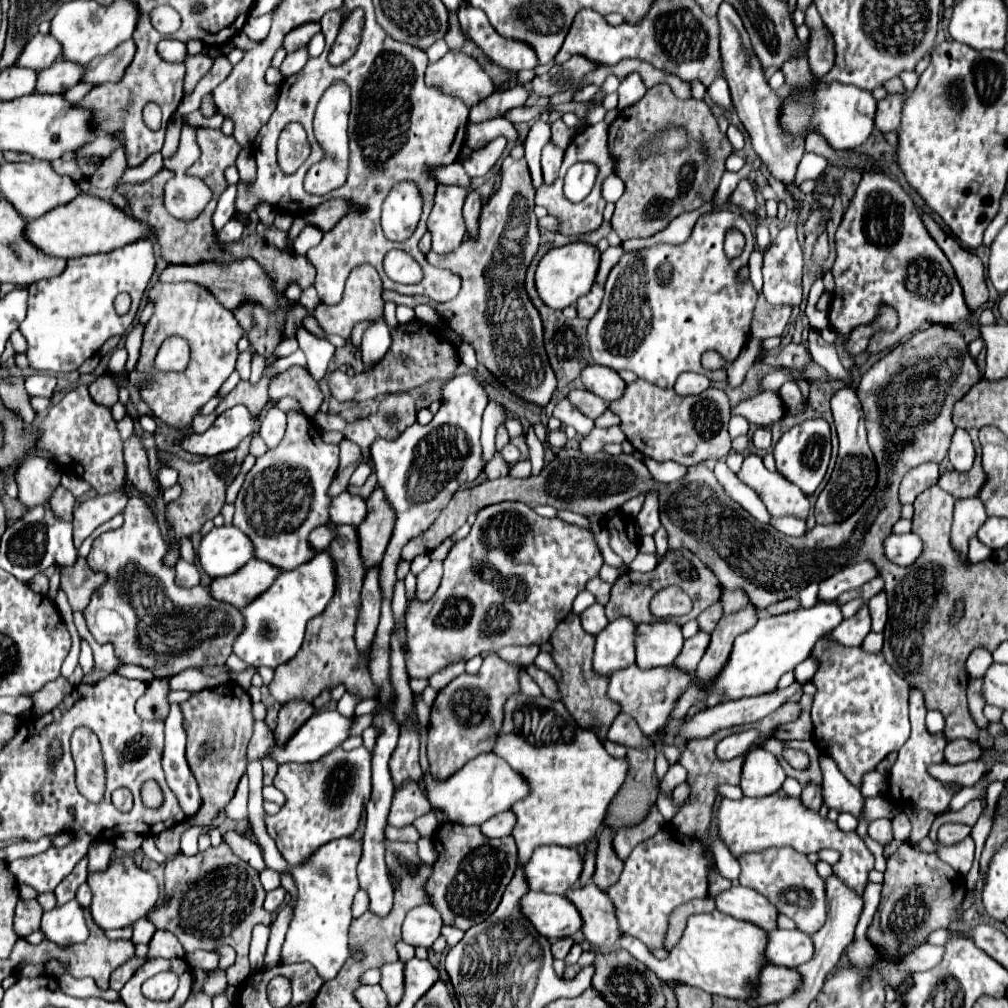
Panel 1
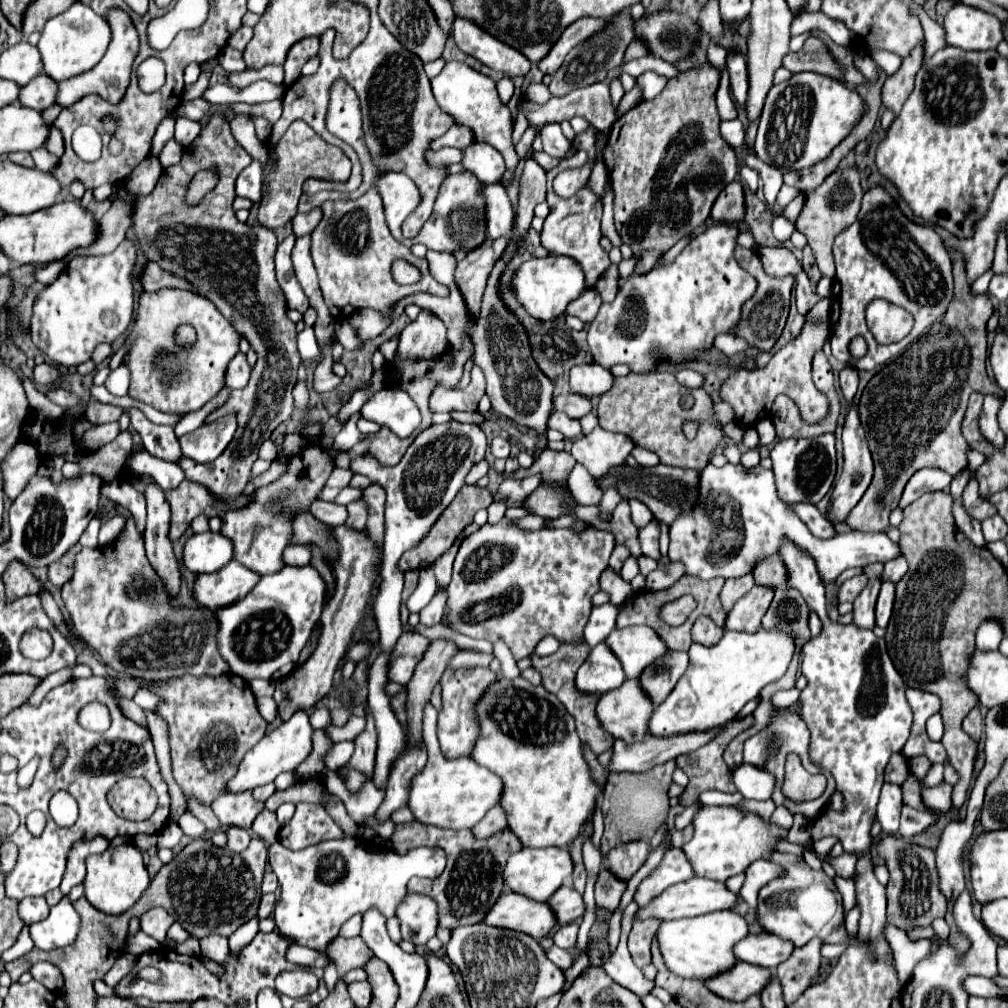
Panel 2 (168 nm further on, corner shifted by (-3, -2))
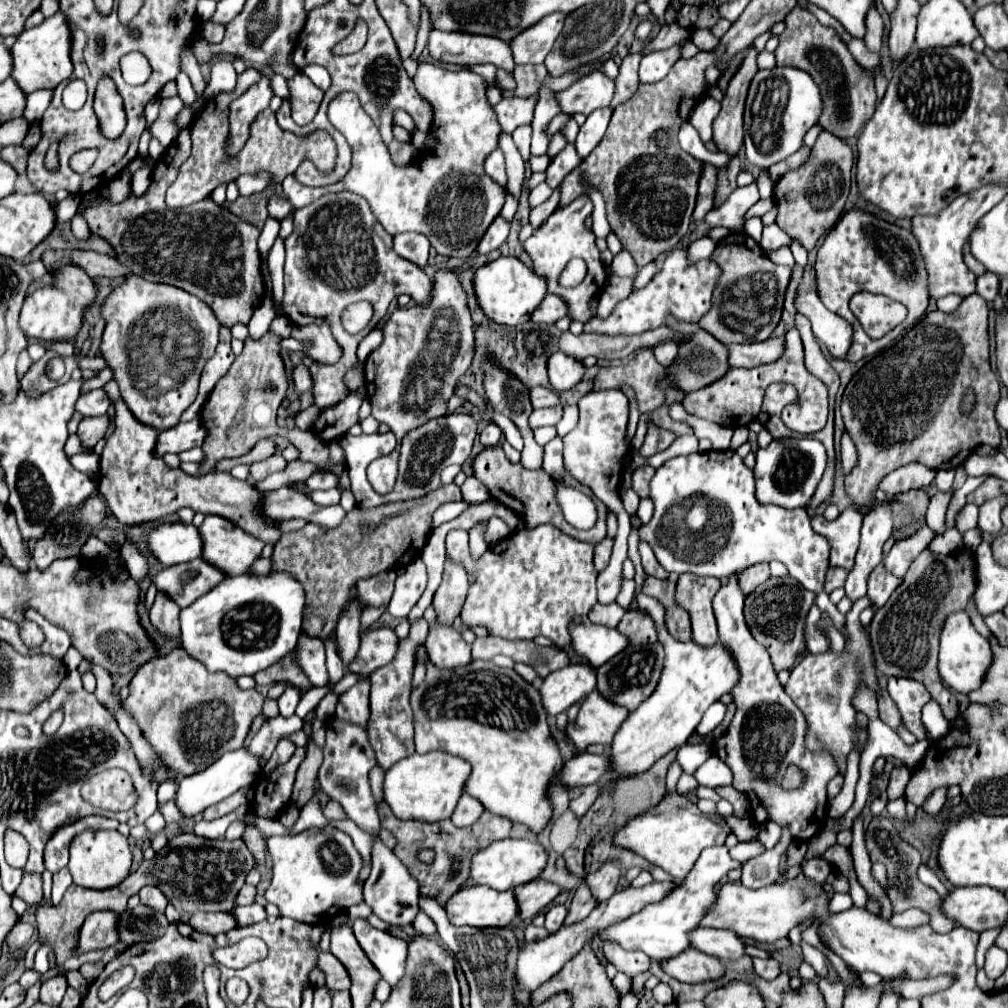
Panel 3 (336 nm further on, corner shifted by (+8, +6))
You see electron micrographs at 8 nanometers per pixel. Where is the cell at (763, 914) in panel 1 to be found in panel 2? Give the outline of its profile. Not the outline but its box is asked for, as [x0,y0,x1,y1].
[638,877,738,919]

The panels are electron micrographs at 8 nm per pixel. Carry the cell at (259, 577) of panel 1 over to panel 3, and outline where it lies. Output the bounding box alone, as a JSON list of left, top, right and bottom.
[151,559,225,607]

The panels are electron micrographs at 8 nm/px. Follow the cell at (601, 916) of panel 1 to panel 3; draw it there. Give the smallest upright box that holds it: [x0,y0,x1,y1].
[513,879,561,921]

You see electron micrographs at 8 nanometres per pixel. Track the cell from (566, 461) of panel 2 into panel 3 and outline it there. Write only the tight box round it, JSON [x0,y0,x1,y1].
[471,447,607,543]

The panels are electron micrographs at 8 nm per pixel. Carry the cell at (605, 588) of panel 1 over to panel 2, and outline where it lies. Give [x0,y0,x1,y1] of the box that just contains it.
[600,569,634,605]

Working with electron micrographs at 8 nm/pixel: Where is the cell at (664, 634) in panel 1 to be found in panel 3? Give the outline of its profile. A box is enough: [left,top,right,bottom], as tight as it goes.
[569,617,627,667]

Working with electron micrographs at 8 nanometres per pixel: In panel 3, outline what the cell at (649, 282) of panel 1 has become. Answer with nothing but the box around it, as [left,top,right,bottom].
[585,249,719,335]

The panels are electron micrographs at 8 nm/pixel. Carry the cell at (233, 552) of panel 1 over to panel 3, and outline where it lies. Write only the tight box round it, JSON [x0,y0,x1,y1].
[147,523,201,565]

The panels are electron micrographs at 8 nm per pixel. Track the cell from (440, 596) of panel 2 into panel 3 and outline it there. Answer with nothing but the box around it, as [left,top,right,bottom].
[367,619,427,769]

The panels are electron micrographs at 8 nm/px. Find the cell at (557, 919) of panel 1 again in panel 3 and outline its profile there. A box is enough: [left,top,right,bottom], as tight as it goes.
[445,885,517,927]

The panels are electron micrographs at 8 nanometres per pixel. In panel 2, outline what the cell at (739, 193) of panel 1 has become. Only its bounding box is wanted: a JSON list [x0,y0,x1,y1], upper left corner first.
[710,181,746,223]

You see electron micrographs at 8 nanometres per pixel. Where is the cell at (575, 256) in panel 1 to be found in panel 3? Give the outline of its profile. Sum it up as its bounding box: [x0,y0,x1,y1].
[473,257,547,327]

